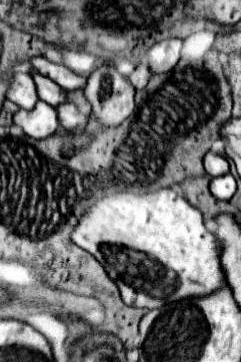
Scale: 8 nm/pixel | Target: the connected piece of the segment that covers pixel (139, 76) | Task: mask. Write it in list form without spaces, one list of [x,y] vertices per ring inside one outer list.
[[[146,62],[138,64],[138,66],[134,68],[134,72],[128,76],[128,80],[134,84],[136,90],[142,90],[142,88],[148,84],[148,80],[150,80],[150,68],[148,68],[148,64],[146,64]]]

